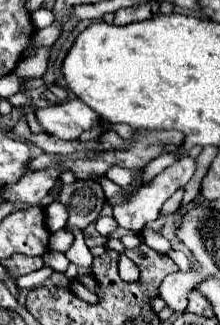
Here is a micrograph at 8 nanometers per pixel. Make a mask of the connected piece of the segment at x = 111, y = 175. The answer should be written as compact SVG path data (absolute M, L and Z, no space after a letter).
M110 167L110 169L104 173L104 177L110 179L112 183L120 185L120 187L126 187L126 185L130 185L130 181L132 181L132 171L122 169L122 167Z

